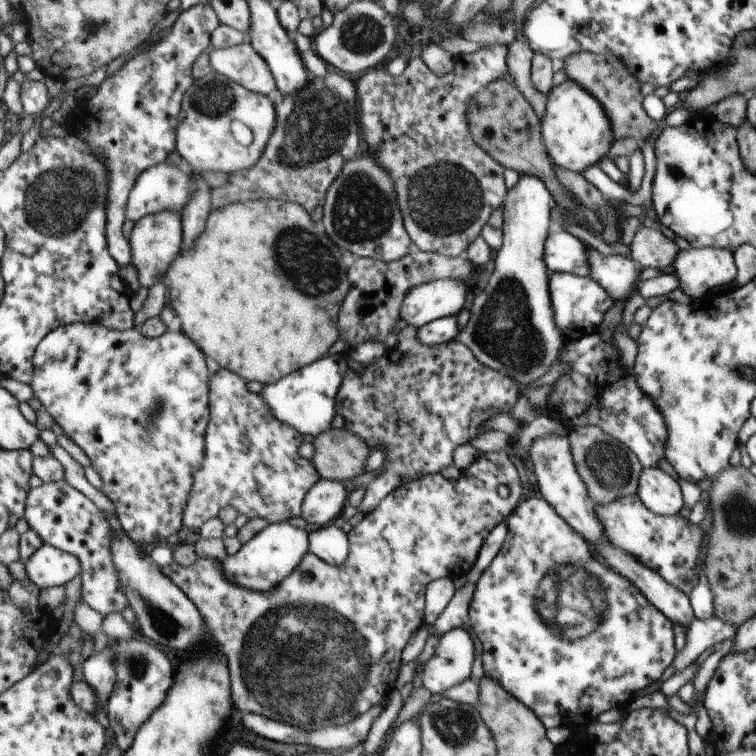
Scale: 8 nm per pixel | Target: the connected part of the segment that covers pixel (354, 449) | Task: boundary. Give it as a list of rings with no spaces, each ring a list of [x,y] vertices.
[[[329,429],[313,437],[311,464],[321,479],[349,480],[364,472],[367,445],[349,431]]]

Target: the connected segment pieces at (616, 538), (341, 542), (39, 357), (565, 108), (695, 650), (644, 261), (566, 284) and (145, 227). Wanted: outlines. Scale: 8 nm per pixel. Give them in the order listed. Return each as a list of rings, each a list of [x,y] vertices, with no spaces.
[[[636,494],[594,506],[594,513],[611,545],[631,555],[643,567],[657,573],[666,584],[688,595],[698,583],[695,564],[703,544],[703,530],[699,526],[691,524],[685,517],[652,513]]]
[[[335,525],[310,530],[310,552],[330,565],[340,565],[348,555],[346,534]]]
[[[73,323],[50,332],[38,346],[34,356],[34,377],[31,384],[33,394],[41,406],[49,411],[64,434],[77,444],[90,460],[92,468],[101,476],[101,490],[111,499],[116,508],[116,516],[123,530],[136,543],[146,548],[164,544],[167,538],[178,534],[184,526],[184,513],[194,488],[194,472],[198,471],[206,460],[206,430],[210,426],[210,378],[209,366],[205,360],[206,353],[191,340],[181,329],[168,330],[163,336],[151,339],[140,328],[126,331],[108,329],[106,326],[91,323]]]
[[[532,53],[530,79],[534,89],[546,95],[545,112],[540,120],[540,133],[552,164],[580,173],[585,167],[595,165],[599,159],[605,157],[614,132],[611,131],[612,126],[603,104],[591,92],[571,79],[566,79],[557,86],[551,86],[551,75],[555,68],[556,63],[547,55]]]
[[[713,616],[707,620],[691,619],[689,626],[685,629],[685,644],[675,660],[672,661],[674,673],[682,671],[706,648],[712,648],[717,642],[733,638],[736,626],[719,620]]]
[[[641,227],[629,244],[630,257],[641,269],[669,268],[679,248],[675,242],[663,236],[657,227]]]
[[[553,273],[550,278],[550,300],[555,324],[563,332],[564,340],[576,341],[585,335],[599,333],[605,311],[613,302],[606,292],[591,278],[571,273]]]
[[[163,211],[157,215],[147,215],[138,220],[130,234],[132,248],[131,265],[137,274],[139,286],[150,289],[159,283],[182,252],[184,243],[184,228],[181,213]]]

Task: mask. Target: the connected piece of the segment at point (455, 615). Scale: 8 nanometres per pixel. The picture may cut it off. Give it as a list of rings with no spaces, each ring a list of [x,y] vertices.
[[[466,581],[458,591],[454,592],[447,608],[445,608],[438,620],[428,626],[429,634],[443,634],[450,630],[463,626],[468,620],[468,606],[472,599],[474,583]]]

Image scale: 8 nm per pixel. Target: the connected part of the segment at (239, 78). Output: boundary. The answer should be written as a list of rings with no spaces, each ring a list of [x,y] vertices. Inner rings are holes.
[[[250,42],[228,49],[210,48],[210,57],[215,72],[242,84],[251,92],[263,96],[273,94],[276,88],[269,65],[256,53]]]

